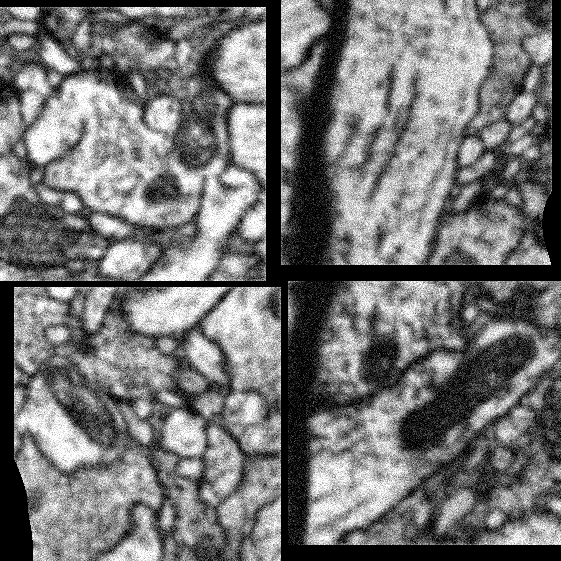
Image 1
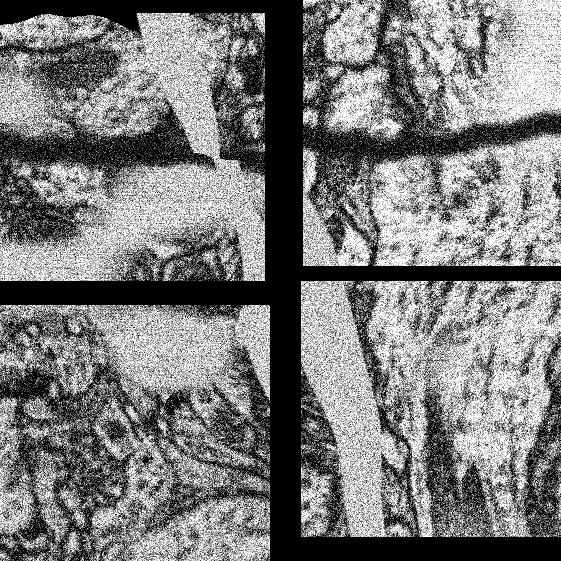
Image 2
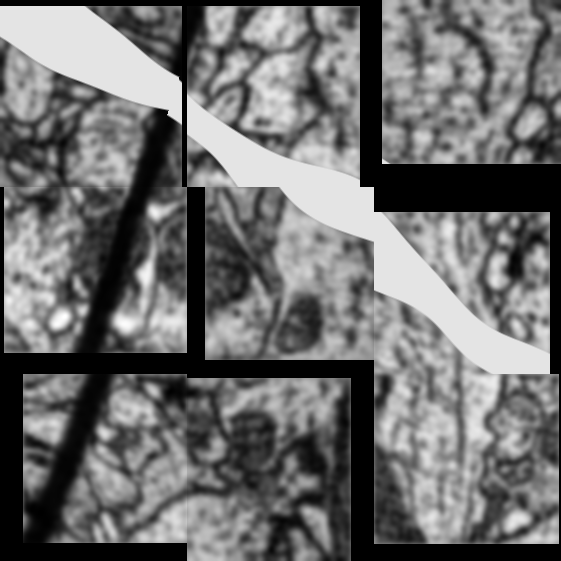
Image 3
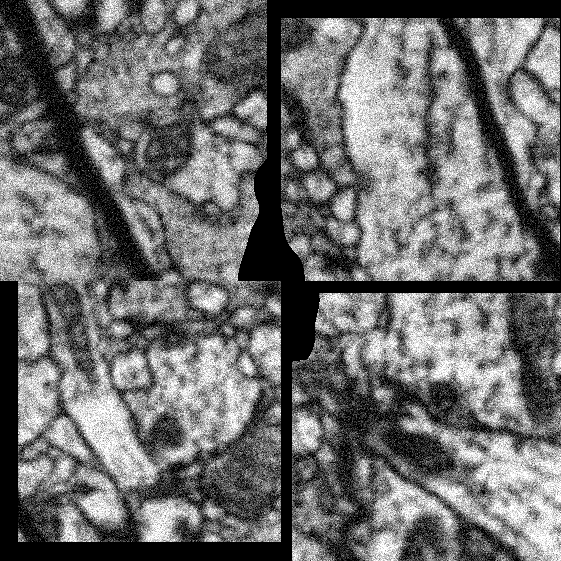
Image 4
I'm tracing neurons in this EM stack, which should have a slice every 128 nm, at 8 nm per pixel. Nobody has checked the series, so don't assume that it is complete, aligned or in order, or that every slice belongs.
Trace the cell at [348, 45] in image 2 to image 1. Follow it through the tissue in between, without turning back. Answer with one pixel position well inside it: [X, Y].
[256, 57]

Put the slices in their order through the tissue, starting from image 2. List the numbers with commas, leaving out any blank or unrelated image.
2, 3, 4, 1

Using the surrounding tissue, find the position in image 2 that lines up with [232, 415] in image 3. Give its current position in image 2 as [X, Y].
[254, 401]

